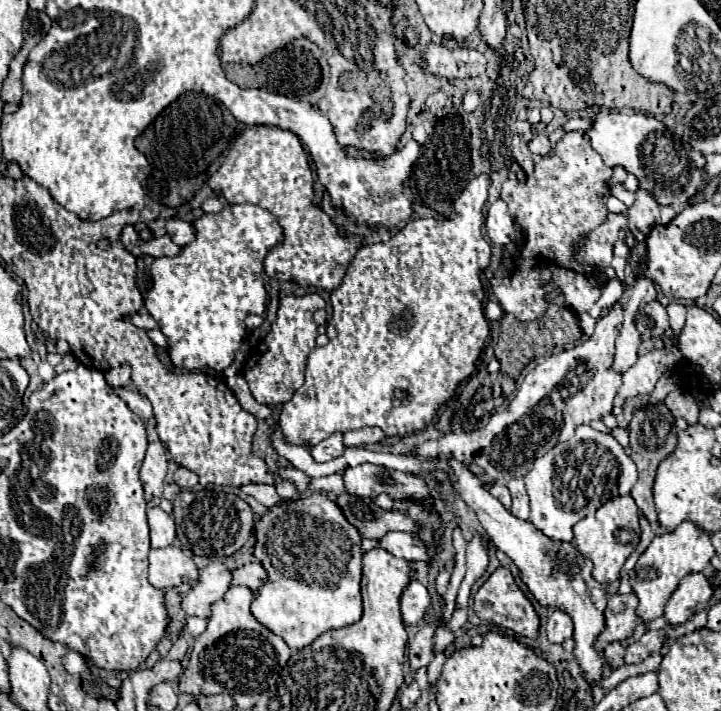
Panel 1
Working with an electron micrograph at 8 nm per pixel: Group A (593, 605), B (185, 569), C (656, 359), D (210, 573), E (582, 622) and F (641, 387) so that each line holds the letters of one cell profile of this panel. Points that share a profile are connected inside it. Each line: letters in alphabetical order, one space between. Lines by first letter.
A E
B
C F
D

